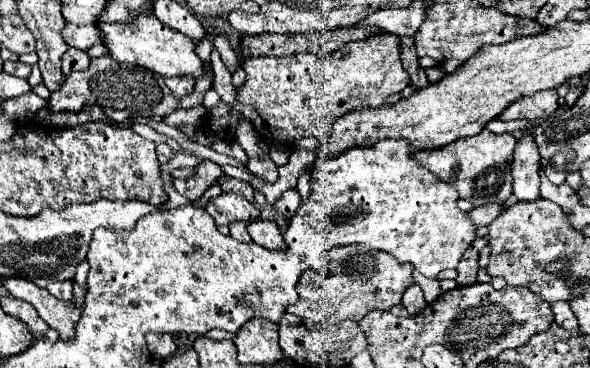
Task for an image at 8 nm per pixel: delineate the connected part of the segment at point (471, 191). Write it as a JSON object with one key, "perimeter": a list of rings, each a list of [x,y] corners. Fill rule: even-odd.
{"perimeter":[[[483,129],[479,135],[457,139],[441,149],[417,151],[415,161],[421,167],[429,167],[429,171],[439,177],[443,183],[453,185],[459,191],[459,197],[469,201],[473,207],[481,207],[483,203],[491,203],[491,199],[509,199],[511,197],[511,155],[517,139],[511,133],[491,133]]]}

